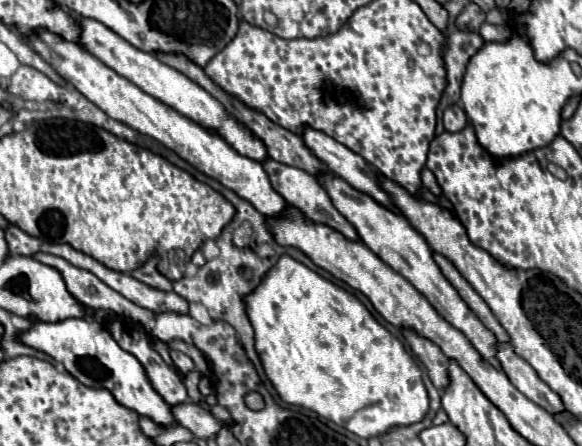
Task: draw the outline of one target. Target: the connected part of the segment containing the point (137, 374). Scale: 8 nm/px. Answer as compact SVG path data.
M69 318L55 324L33 322L33 328L21 334L21 342L61 362L65 370L85 386L103 388L103 382L105 382L105 388L115 396L115 400L121 406L137 412L139 416L147 416L163 428L177 426L171 406L165 404L165 400L155 392L141 362L133 354L121 350L113 340L113 336L109 334L109 330L99 322L95 320L87 322L81 318Z

